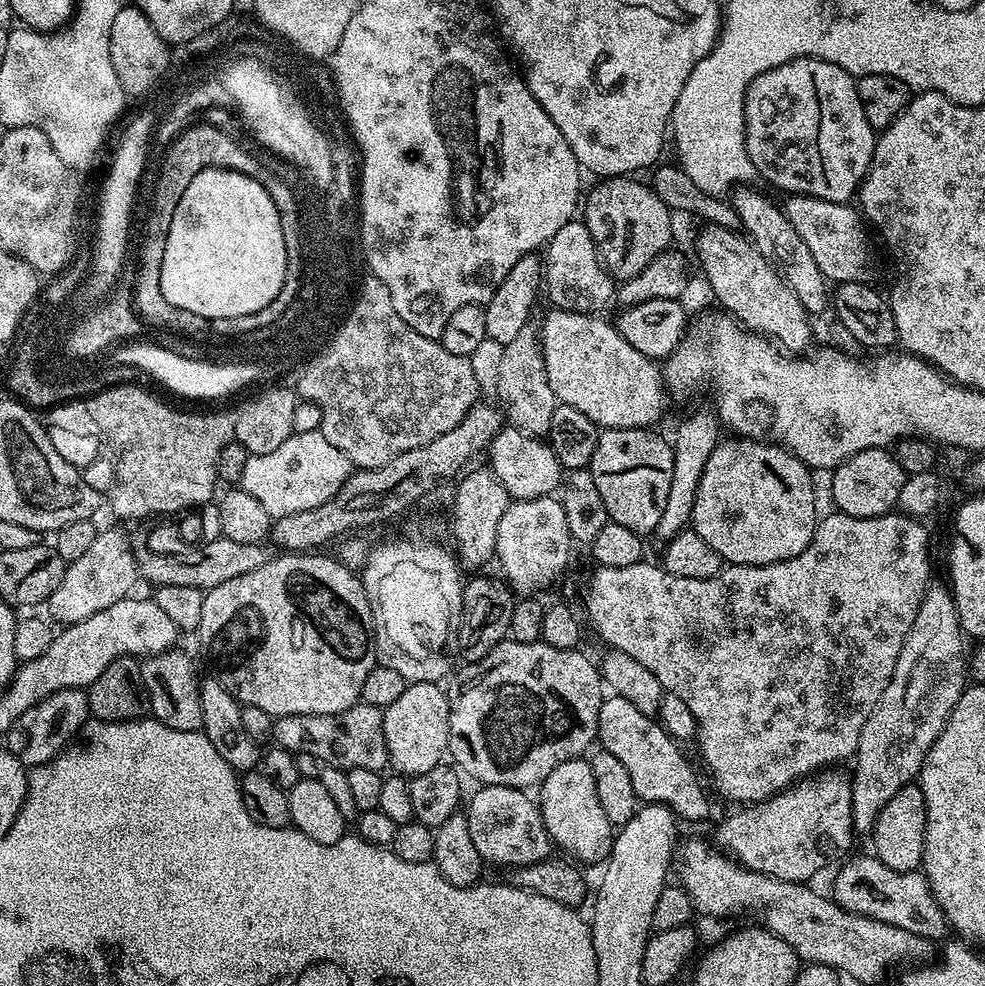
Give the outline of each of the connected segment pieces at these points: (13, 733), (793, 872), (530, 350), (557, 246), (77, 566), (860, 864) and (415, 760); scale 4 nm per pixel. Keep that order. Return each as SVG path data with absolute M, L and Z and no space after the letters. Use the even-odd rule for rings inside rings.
M67 688L58 690L58 694L50 694L39 700L10 730L6 733L7 751L13 752L25 766L34 769L39 764L50 762L64 751L66 745L79 733L80 729L88 723L88 693L83 688Z
M840 770L797 782L761 804L749 804L736 811L740 812L726 817L717 826L715 843L723 846L727 855L742 867L779 880L789 880L795 884L811 881L811 876L818 875L827 864L835 865L841 858L847 857L847 852L852 848L852 781L847 775L844 777Z
M529 322L522 326L518 338L503 345L499 352L500 369L496 372L496 392L500 395L499 403L506 413L507 423L513 428L520 428L527 436L547 437L550 418L554 418L558 401L554 390L550 390L550 378L546 378L546 362L540 349L537 325Z
M573 218L550 238L542 252L544 261L544 283L546 300L552 303L553 309L561 312L599 313L614 300L614 277L600 263L600 255L590 238L590 230L583 219Z
M120 528L97 531L94 543L88 547L86 554L82 554L82 558L74 558L74 562L65 567L62 582L58 582L58 590L54 590L54 594L50 594L46 601L47 615L60 626L77 624L90 618L90 614L98 614L106 610L106 606L114 606L114 602L125 599L136 580L136 554L127 534Z
M872 854L851 860L844 862L849 864L839 865L840 873L836 876L834 899L841 908L847 912L869 916L878 922L890 922L890 926L910 930L910 934L918 934L933 942L945 939L943 938L944 932L946 933L944 911L942 906L938 906L930 890L930 882L925 878L923 871L890 870L890 866L886 866Z
M409 683L407 690L388 708L383 709L382 730L386 738L389 765L397 773L411 778L426 774L448 756L450 706L448 693L439 683ZM396 767L396 768L395 768Z

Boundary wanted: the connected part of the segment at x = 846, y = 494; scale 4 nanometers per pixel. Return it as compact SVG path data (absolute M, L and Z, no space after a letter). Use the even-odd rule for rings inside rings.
M871 448L854 454L831 473L832 500L839 511L854 518L889 515L899 505L906 479L904 468L888 448Z

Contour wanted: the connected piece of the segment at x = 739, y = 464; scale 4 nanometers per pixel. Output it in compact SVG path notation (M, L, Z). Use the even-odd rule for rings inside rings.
M724 438L717 444L714 454L710 454L710 462L706 462L706 470L702 470L702 482L698 482L698 494L694 498L692 507L691 531L700 535L702 542L714 546L714 550L720 555L721 561L733 564L777 564L780 560L789 560L806 546L810 546L812 535L816 533L818 515L816 516L816 488L812 485L813 473L808 465L803 464L787 448L778 444L766 444L763 440L745 440L743 438Z

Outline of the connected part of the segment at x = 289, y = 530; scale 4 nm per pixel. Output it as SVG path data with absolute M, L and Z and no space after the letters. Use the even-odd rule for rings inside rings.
M477 402L468 411L466 418L462 418L462 422L454 426L454 430L446 430L446 434L434 438L434 442L426 442L426 446L418 446L418 450L406 450L406 454L398 454L398 458L390 458L386 466L353 471L348 481L338 490L338 494L322 502L322 506L314 506L310 510L298 510L298 514L275 517L270 533L271 543L288 554L308 554L313 550L323 549L320 547L330 543L331 540L336 542L355 533L352 532L355 528L371 529L374 526L374 512L370 514L360 510L364 508L370 494L386 490L404 478L404 464L412 464L412 474L422 472L426 476L438 477L441 482L447 481L448 476L455 477L465 467L463 464L467 460L474 459L479 452L481 455L487 449L489 442L497 436L502 427L501 409L495 403L494 405L484 403Z

